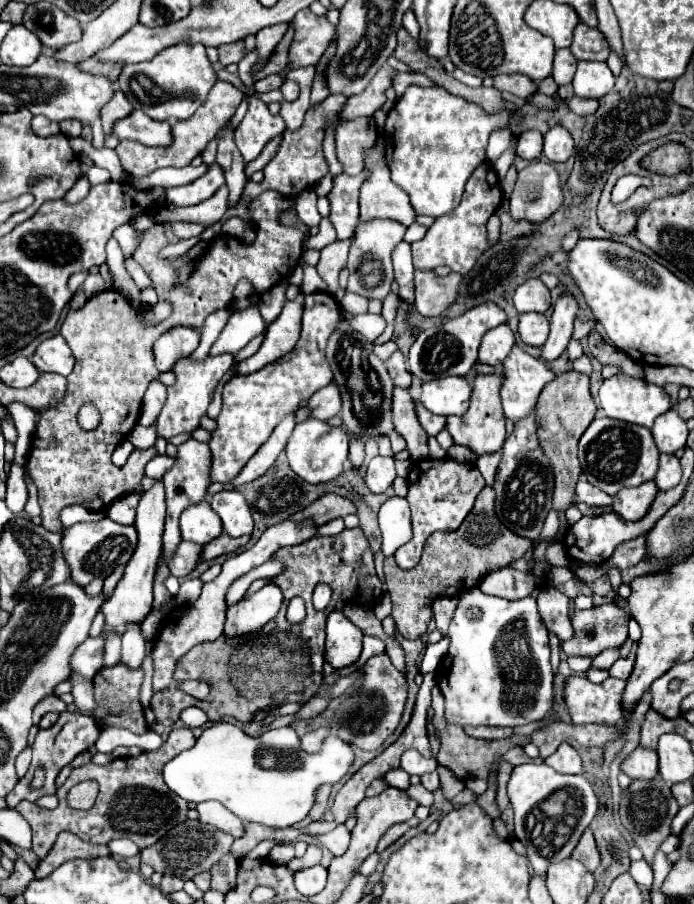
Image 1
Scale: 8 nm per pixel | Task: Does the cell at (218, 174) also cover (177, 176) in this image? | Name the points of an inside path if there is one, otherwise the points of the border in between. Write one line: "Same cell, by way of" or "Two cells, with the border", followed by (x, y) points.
Two cells, with the border (165, 188), (182, 185), (186, 186), (188, 183), (191, 183), (192, 181), (198, 179), (198, 177), (201, 177), (207, 171), (207, 165)

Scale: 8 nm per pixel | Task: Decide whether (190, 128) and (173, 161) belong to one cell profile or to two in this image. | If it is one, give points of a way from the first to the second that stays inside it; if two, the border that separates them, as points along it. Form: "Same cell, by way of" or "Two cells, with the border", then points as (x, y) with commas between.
Same cell, by way of (179, 146)

